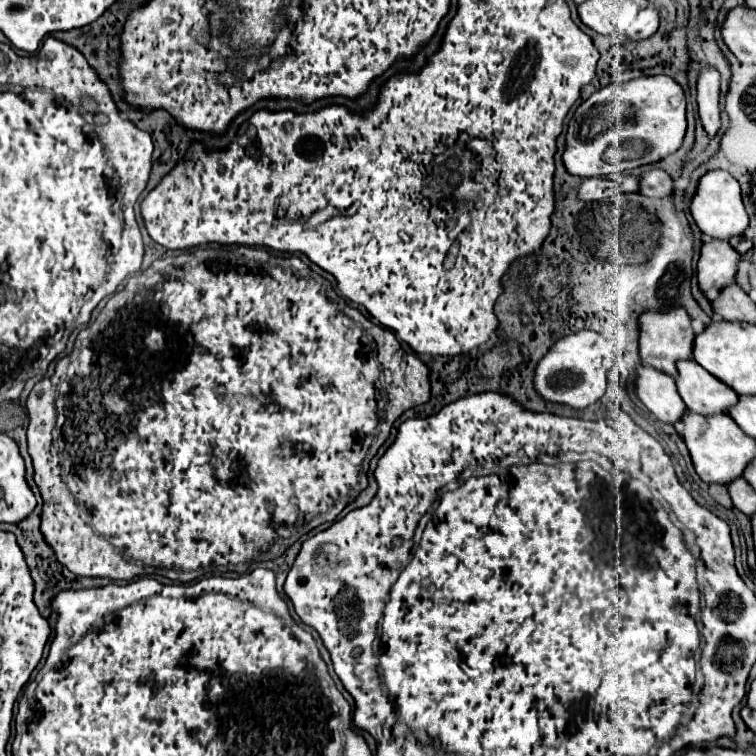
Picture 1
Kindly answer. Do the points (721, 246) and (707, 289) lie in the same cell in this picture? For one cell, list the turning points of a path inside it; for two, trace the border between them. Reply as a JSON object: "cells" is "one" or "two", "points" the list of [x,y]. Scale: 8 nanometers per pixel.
{"cells":"one","points":[[718,270]]}

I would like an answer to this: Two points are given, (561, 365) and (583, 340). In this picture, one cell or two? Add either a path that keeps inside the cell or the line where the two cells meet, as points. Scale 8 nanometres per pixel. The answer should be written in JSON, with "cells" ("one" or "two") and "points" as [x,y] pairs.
{"cells":"one","points":[[558,362]]}

